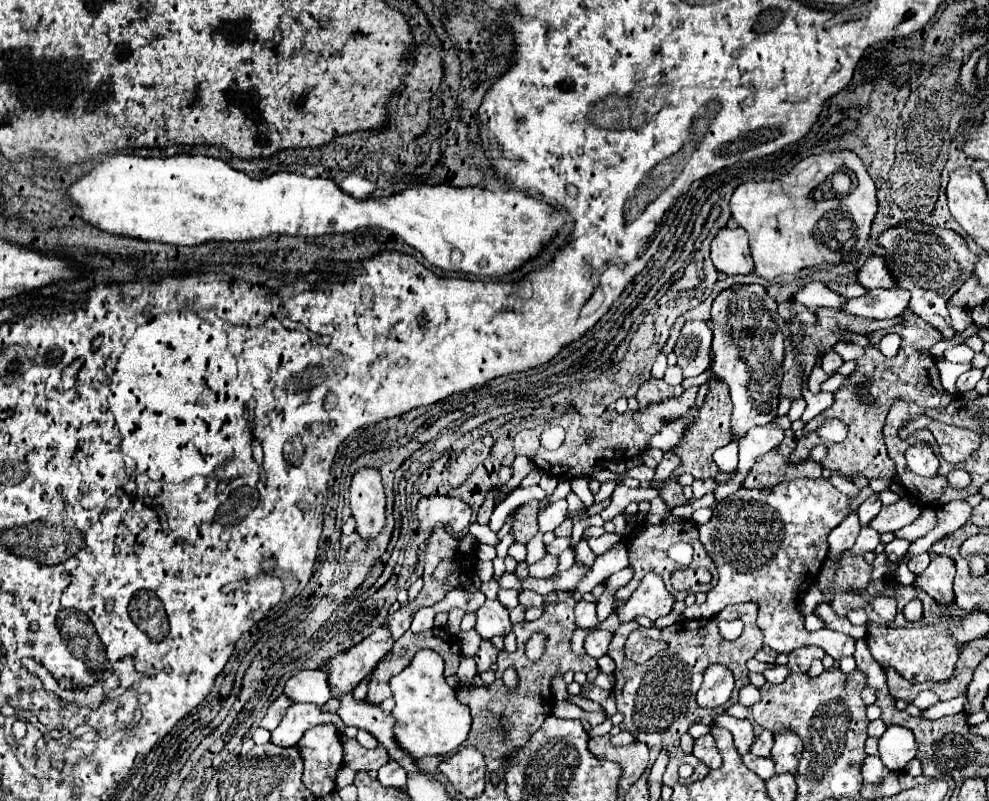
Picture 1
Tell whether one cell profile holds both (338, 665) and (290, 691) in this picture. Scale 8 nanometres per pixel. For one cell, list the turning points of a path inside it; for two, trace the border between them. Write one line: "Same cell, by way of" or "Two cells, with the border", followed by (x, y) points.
Two cells, with the border (320, 707), (323, 704), (328, 703), (328, 701), (332, 699), (332, 689), (329, 688), (328, 683), (328, 670), (325, 668)

